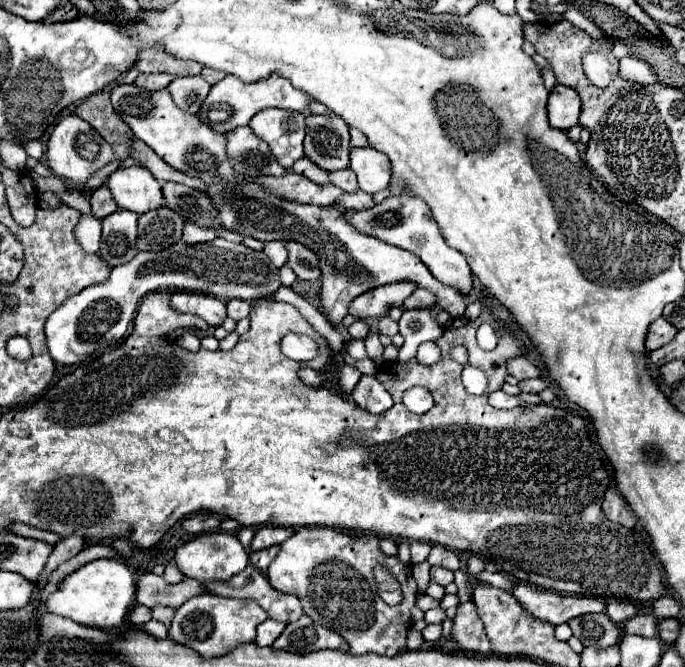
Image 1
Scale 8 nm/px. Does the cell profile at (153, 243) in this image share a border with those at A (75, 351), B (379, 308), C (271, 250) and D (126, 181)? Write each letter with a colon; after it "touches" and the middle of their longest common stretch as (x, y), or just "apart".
A: touches (160, 249)
B: apart
C: apart
D: touches (151, 210)

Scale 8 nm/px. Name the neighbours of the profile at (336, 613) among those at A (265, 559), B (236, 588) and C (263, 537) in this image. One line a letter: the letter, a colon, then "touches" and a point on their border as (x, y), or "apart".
A: touches (272, 560)
B: touches (285, 592)
C: touches (287, 538)

